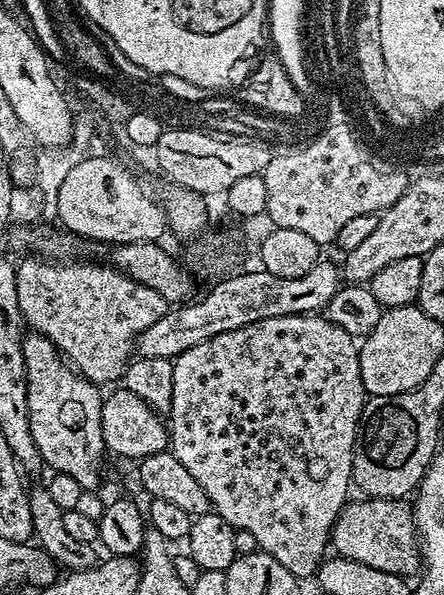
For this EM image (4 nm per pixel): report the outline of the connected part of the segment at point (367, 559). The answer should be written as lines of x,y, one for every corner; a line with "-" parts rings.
361,498
358,504
346,503
333,524
331,548
346,560
363,562
375,570
409,578
422,567
421,545
417,535
415,508
408,499
375,500

